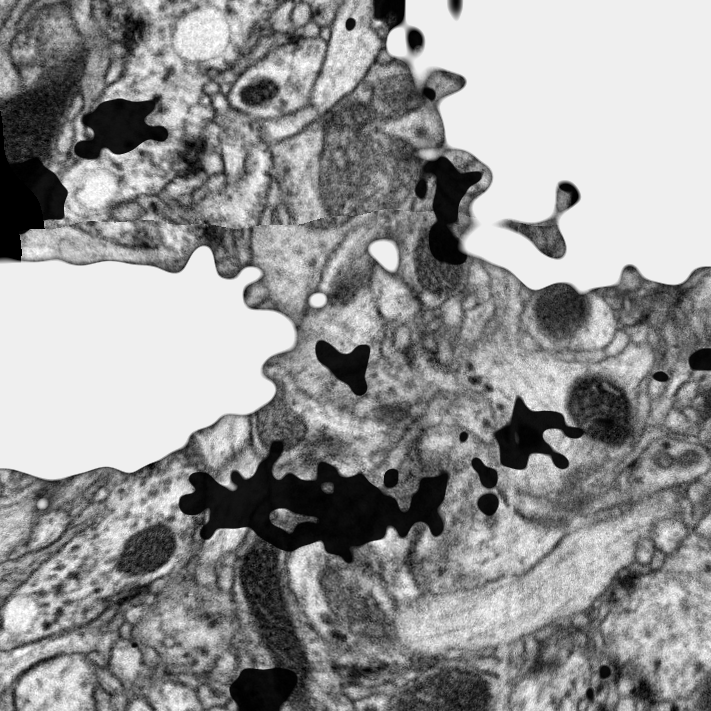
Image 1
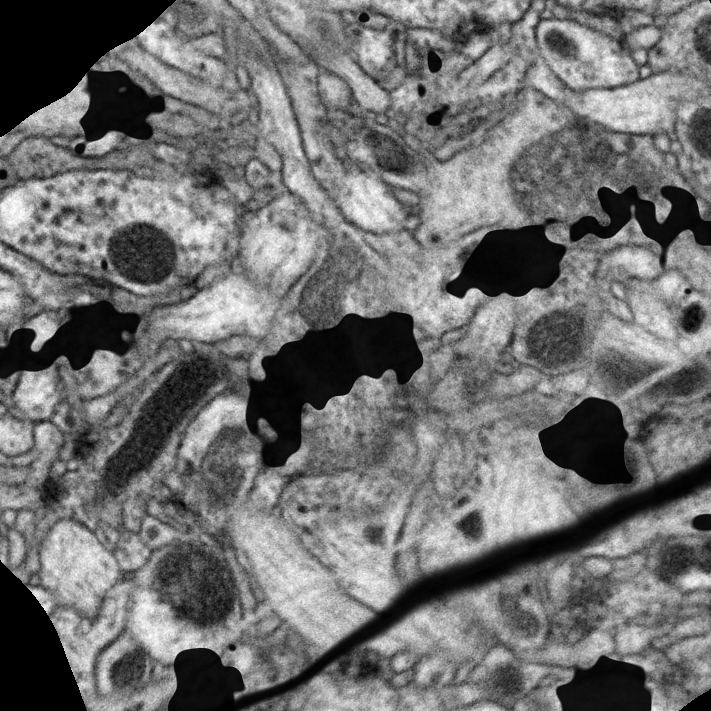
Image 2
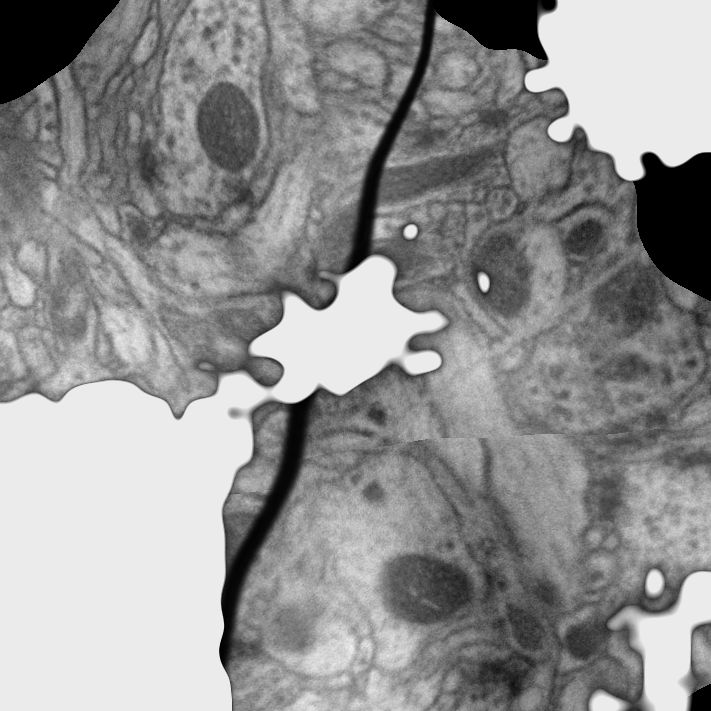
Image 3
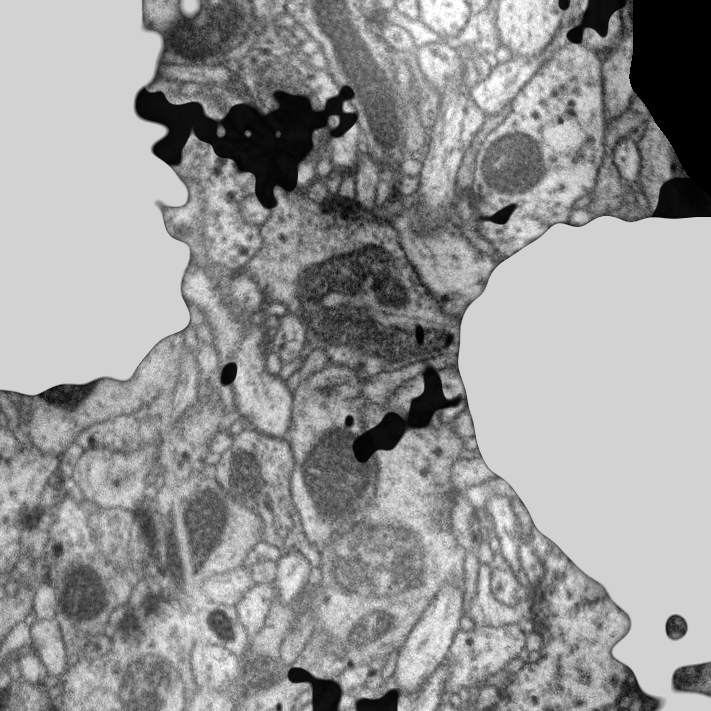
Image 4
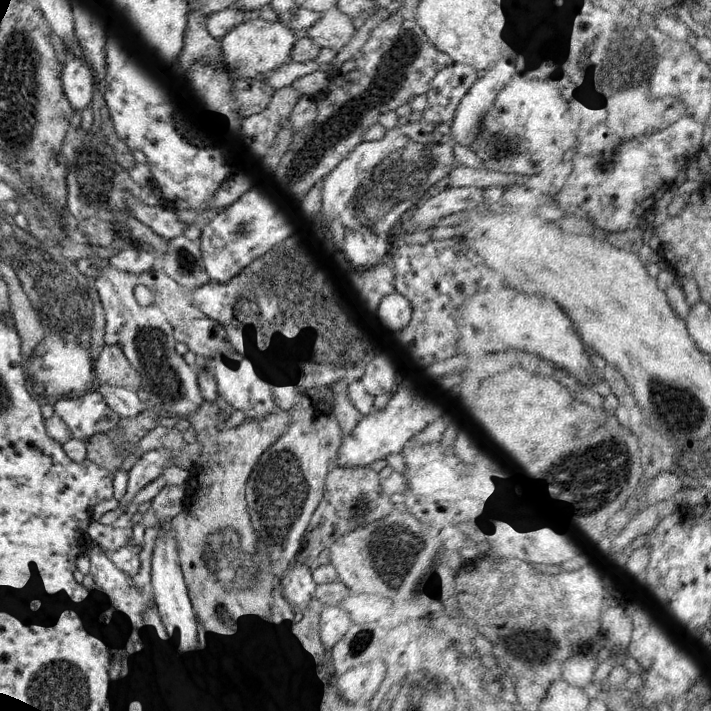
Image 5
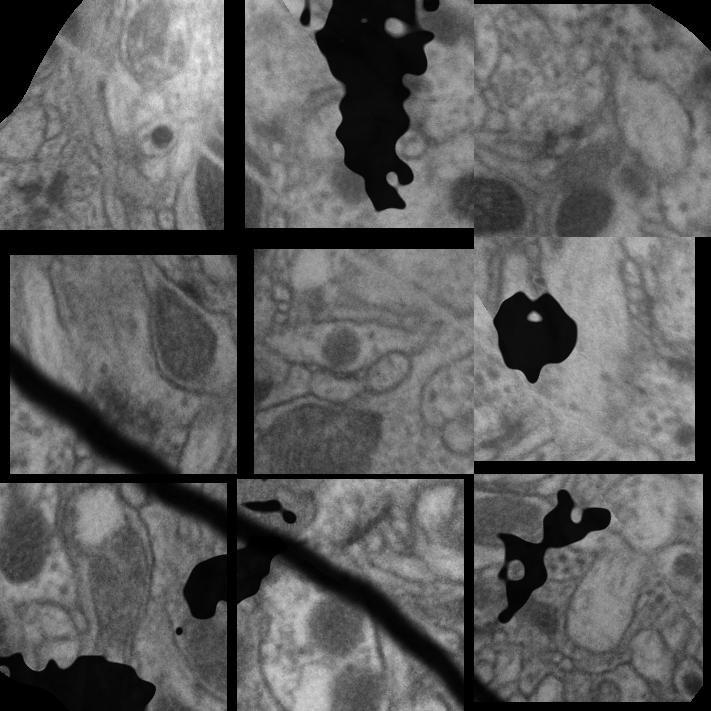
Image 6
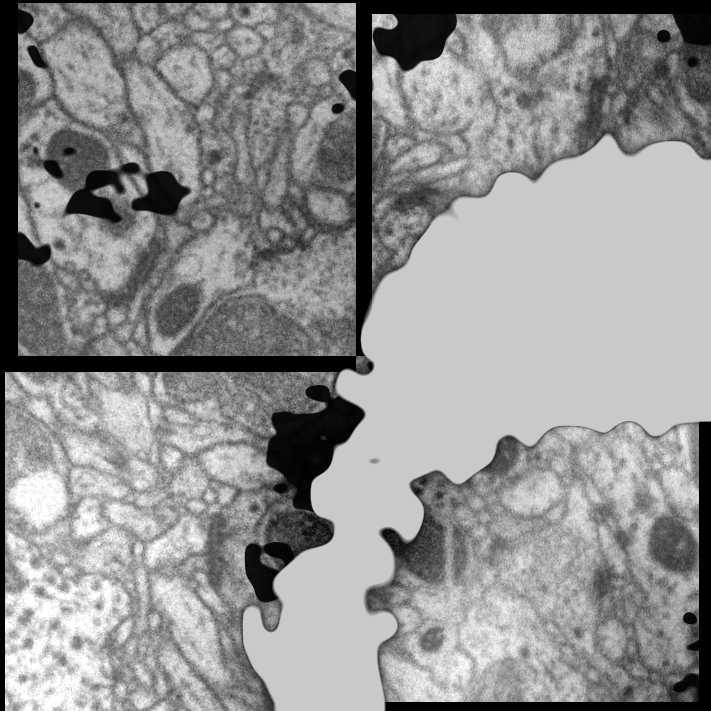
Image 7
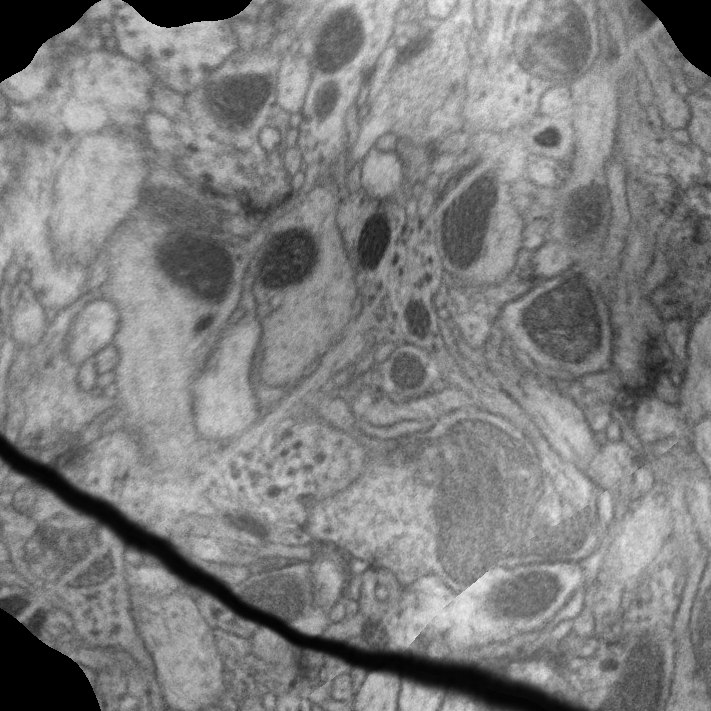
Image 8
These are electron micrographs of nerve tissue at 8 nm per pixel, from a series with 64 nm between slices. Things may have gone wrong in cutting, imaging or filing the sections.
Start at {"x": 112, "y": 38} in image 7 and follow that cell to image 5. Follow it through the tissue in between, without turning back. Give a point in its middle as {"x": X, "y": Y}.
{"x": 198, "y": 47}

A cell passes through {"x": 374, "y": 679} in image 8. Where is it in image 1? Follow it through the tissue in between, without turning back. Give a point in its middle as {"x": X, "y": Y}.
{"x": 177, "y": 706}

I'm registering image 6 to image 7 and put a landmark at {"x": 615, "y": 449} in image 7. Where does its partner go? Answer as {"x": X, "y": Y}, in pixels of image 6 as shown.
{"x": 473, "y": 112}

